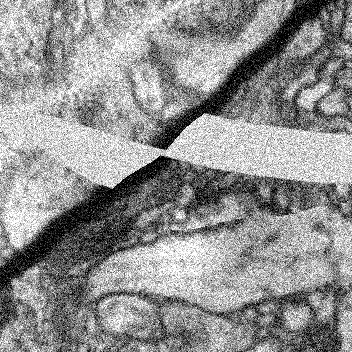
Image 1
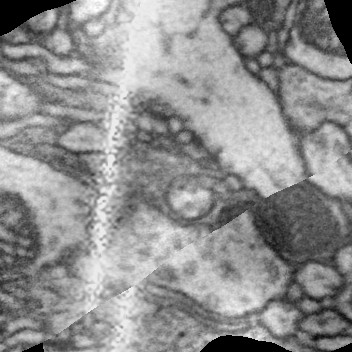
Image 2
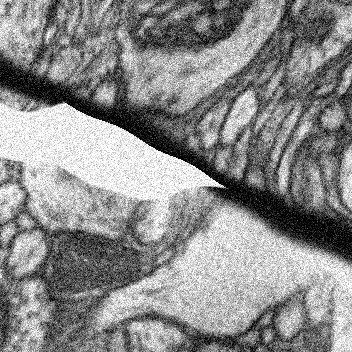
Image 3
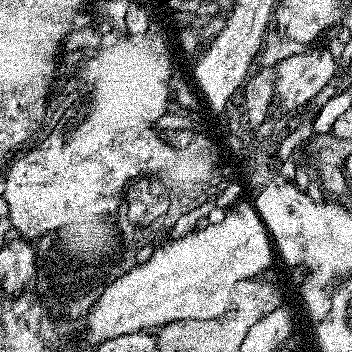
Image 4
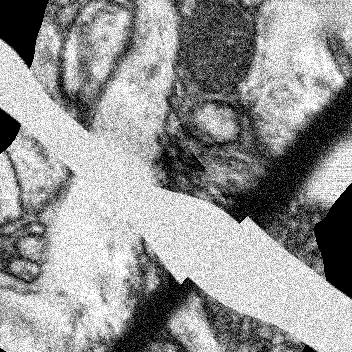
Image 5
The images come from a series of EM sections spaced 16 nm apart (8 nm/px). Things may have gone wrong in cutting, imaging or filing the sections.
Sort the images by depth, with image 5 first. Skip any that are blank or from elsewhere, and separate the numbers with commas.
5, 3, 2, 1, 4

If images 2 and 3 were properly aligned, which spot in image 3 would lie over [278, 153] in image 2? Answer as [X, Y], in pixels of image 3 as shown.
[181, 305]

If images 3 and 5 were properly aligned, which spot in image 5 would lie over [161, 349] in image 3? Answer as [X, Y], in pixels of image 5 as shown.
[94, 33]

